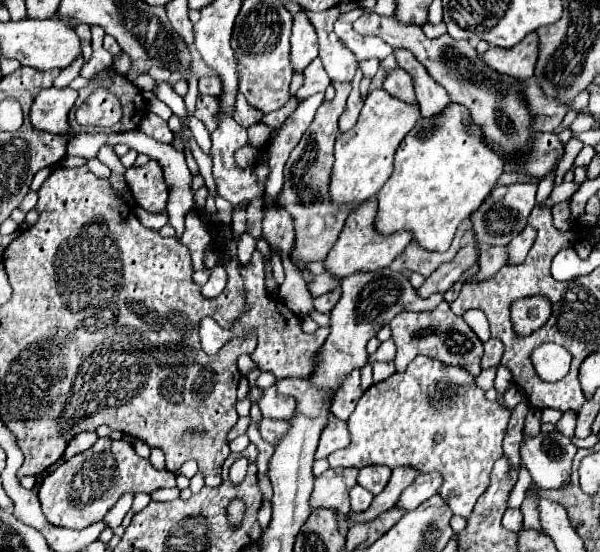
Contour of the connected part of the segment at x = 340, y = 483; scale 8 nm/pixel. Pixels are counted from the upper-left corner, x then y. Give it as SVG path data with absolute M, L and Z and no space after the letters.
M327 469L321 477L315 479L315 487L309 499L311 509L333 509L337 513L347 515L349 509L349 487L357 483L359 471L341 471Z

